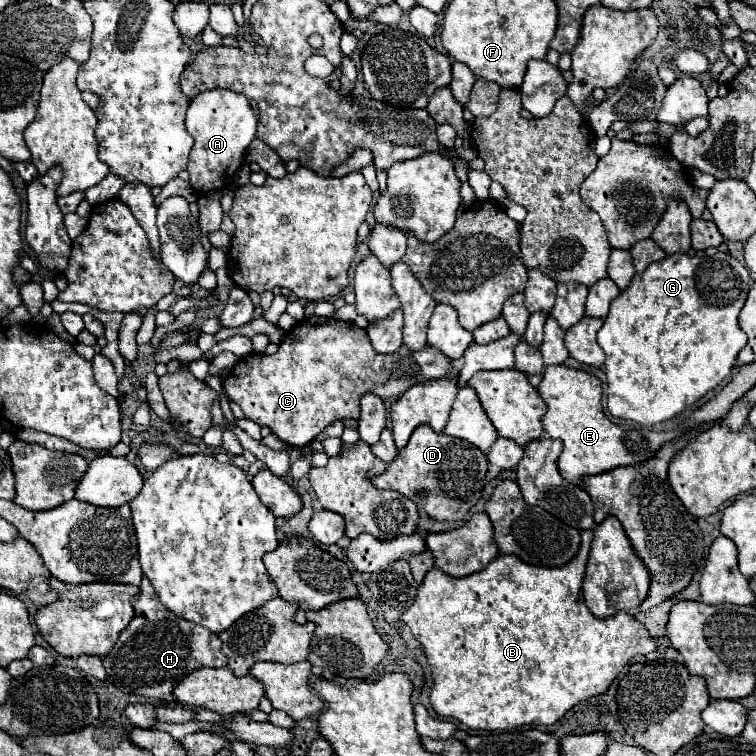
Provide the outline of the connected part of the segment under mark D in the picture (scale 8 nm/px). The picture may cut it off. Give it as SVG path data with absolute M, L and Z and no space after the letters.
M421 425L413 431L407 447L401 449L395 461L387 465L385 473L371 481L379 489L399 491L409 497L419 511L425 511L439 521L459 521L481 499L485 469L489 465L485 461L485 453L475 445L445 433L435 433L429 425Z

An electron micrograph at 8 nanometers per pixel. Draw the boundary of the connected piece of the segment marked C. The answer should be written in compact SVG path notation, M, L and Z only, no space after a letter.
M305 317L291 329L291 339L283 339L279 343L277 353L273 355L247 355L233 371L231 379L223 383L223 393L229 401L235 401L247 419L257 425L267 425L273 435L293 447L303 447L311 443L325 427L335 421L343 421L347 417L359 419L361 413L361 397L365 393L375 393L381 399L397 399L409 387L423 383L427 379L443 379L453 369L451 359L435 347L425 347L421 351L405 349L405 345L393 355L375 353L367 331L357 327L355 323L347 323L341 319L327 317Z

